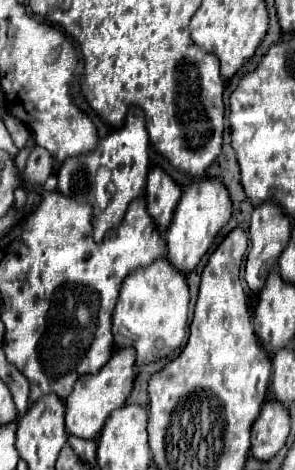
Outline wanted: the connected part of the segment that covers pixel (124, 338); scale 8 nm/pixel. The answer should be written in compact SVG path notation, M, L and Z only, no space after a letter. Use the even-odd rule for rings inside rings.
M159 258L151 266L135 270L123 282L119 302L113 310L113 344L115 348L135 348L135 368L141 370L147 364L171 356L183 344L187 310L189 288L185 276L165 258Z

